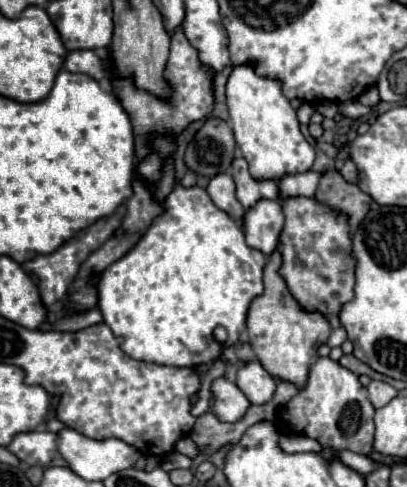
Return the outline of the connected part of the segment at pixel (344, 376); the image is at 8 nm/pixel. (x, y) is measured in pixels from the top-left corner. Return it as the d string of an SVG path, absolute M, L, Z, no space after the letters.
M318 358L310 368L304 388L284 406L284 418L276 424L284 432L304 434L318 440L324 450L318 452L324 460L338 460L340 450L352 450L356 454L370 454L374 442L374 406L368 400L366 388L358 382L358 376L330 358Z

